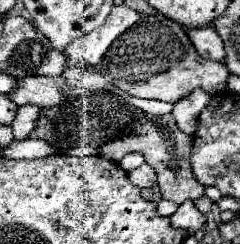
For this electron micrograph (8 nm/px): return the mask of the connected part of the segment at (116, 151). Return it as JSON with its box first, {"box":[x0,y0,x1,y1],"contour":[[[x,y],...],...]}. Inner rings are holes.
{"box":[96,112,204,204],"contour":[[[148,112],[130,116],[130,120],[126,120],[126,124],[118,132],[110,132],[110,148],[96,148],[98,154],[114,162],[120,162],[130,152],[142,154],[158,174],[158,188],[162,198],[174,204],[196,200],[204,194],[204,186],[194,178],[190,168],[190,160],[188,160],[190,150],[192,150],[192,136],[184,134],[176,126],[172,114],[148,114]]]}

